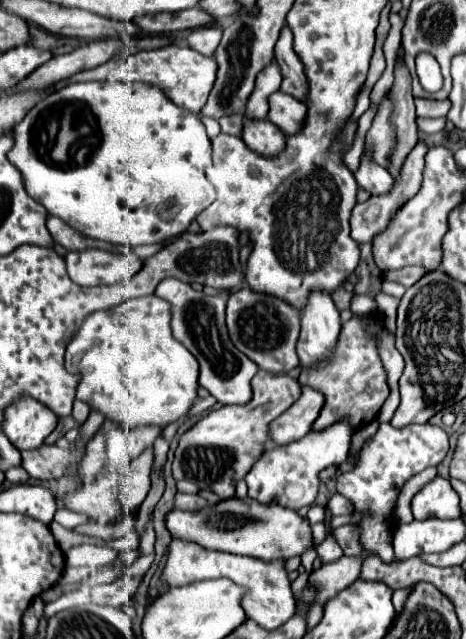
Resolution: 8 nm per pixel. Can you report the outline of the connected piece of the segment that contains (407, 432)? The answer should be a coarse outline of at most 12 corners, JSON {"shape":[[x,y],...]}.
{"shape":[[380,423],[336,491],[364,551],[394,561],[398,493],[440,465],[448,435]]}

